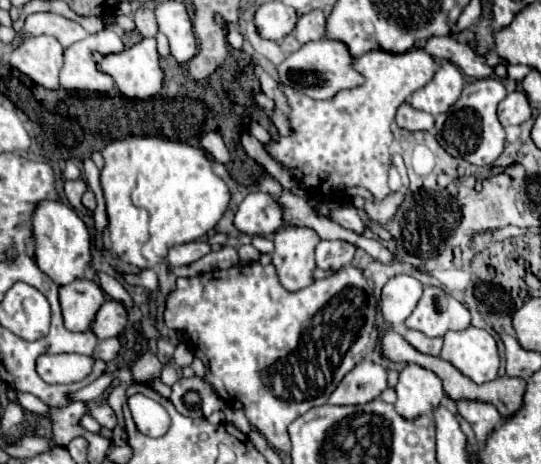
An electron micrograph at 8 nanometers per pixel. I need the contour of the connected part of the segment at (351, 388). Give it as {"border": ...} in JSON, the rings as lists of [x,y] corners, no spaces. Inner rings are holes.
{"border":[[[370,360],[356,364],[340,382],[340,386],[328,398],[328,404],[356,406],[378,398],[388,388],[386,370]]]}

